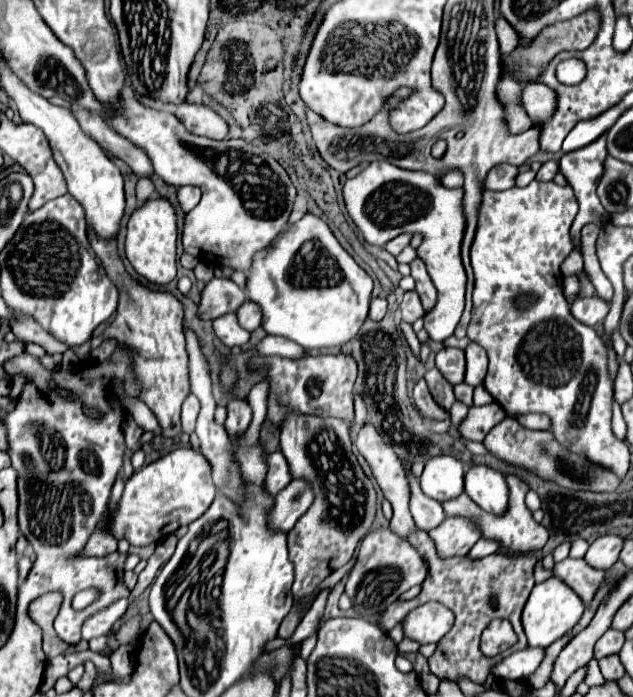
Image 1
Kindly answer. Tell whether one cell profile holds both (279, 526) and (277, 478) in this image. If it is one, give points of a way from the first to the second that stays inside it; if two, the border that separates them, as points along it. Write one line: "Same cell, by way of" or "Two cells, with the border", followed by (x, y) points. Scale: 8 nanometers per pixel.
Two cells, with the border (275, 497), (284, 488), (286, 488), (288, 484), (290, 484), (291, 480)

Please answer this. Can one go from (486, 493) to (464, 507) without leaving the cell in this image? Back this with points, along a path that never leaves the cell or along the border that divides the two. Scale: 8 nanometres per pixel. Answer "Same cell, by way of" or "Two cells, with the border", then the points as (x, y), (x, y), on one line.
Two cells, with the border (465, 491), (480, 508), (483, 508), (486, 512), (501, 516), (506, 513), (509, 500), (508, 485), (504, 475)

